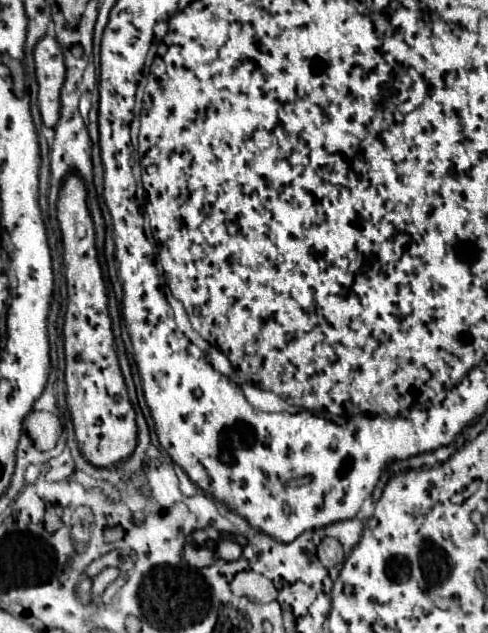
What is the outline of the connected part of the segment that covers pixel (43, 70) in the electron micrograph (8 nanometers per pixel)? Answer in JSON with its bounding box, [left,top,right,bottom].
[34,37,66,127]

